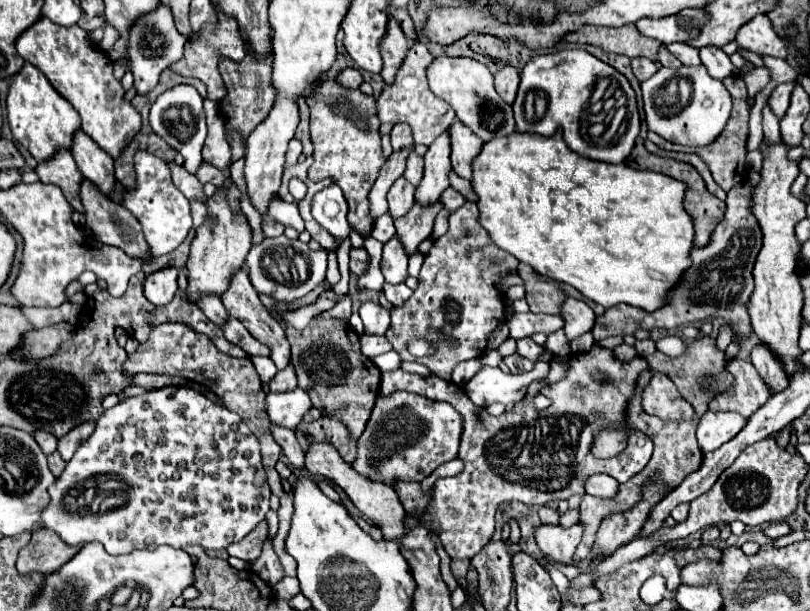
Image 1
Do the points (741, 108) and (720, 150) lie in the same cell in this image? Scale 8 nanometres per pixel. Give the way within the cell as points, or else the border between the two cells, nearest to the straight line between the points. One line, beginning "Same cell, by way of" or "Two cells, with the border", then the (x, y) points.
Same cell, by way of (732, 130)

